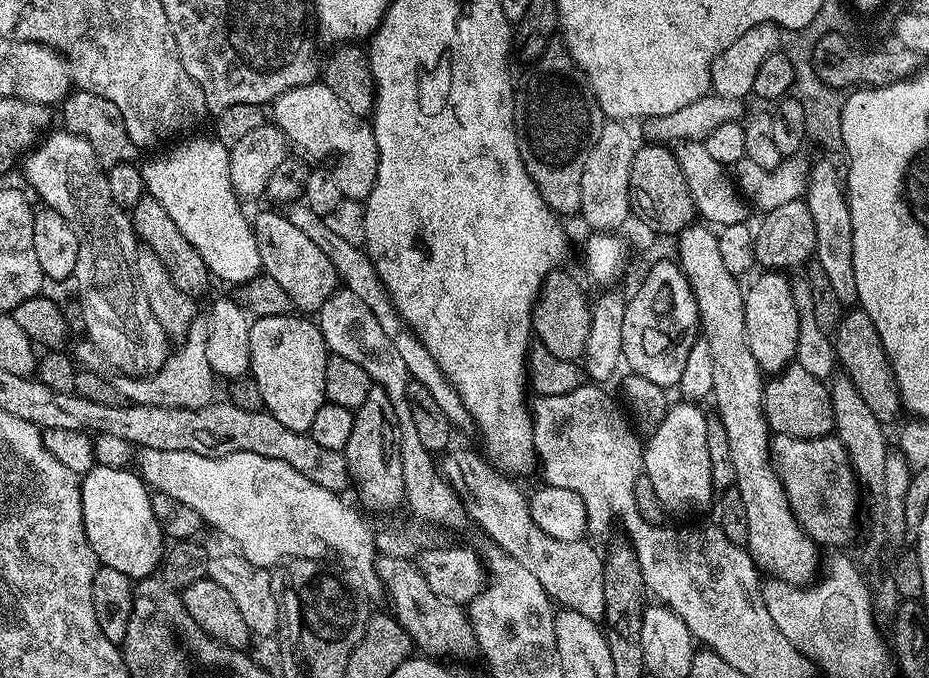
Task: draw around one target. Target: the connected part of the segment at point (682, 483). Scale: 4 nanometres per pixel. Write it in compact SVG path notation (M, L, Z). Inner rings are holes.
M696 402L673 403L668 412L662 418L662 422L656 427L655 432L647 437L644 444L643 475L650 478L655 492L658 494L658 502L669 513L672 512L700 512L712 500L714 489L710 478L710 453L706 447L706 426L708 416L703 412L701 405Z

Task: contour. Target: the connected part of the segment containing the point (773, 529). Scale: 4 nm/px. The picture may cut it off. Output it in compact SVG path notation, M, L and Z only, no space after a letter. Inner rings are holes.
M693 222L679 232L675 237L676 240L676 256L682 274L686 278L686 282L690 282L690 290L696 299L698 306L698 314L700 315L700 326L702 329L702 339L710 346L710 358L712 360L713 373L714 373L714 386L712 387L712 394L710 397L711 403L716 403L714 408L715 415L720 417L722 426L726 426L726 438L730 442L730 458L734 458L734 474L736 475L735 487L742 494L742 506L746 506L746 530L748 531L747 549L752 559L756 561L757 569L763 570L769 577L784 580L787 584L798 584L807 586L817 579L818 569L822 564L822 556L818 551L818 545L815 540L807 535L803 526L796 520L795 515L791 512L790 502L787 500L786 490L783 489L783 484L779 480L779 475L776 473L776 468L772 463L771 450L769 448L770 429L766 418L764 417L764 386L766 383L765 373L761 372L758 362L754 362L754 354L750 354L750 342L746 342L746 310L744 309L744 293L745 289L740 288L737 273L726 270L726 265L722 262L722 253L718 250L718 235L707 223Z

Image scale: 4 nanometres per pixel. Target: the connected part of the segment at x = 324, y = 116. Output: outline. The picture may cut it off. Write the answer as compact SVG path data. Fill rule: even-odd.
M313 82L291 88L290 91L275 97L271 103L271 123L283 130L295 147L297 144L306 155L313 156L317 160L315 162L317 165L323 166L334 176L343 199L361 202L367 200L378 172L378 146L374 142L371 123L365 117L346 110L345 104L334 95L334 90L330 90L330 86L326 86L323 82Z

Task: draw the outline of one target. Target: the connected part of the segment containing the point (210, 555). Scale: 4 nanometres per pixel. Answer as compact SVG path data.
M213 531L212 537L202 544L204 567L207 568L207 579L218 582L234 598L246 626L257 637L268 636L280 626L280 602L277 589L274 587L274 576L269 569L259 568L245 558L242 550L224 532Z

